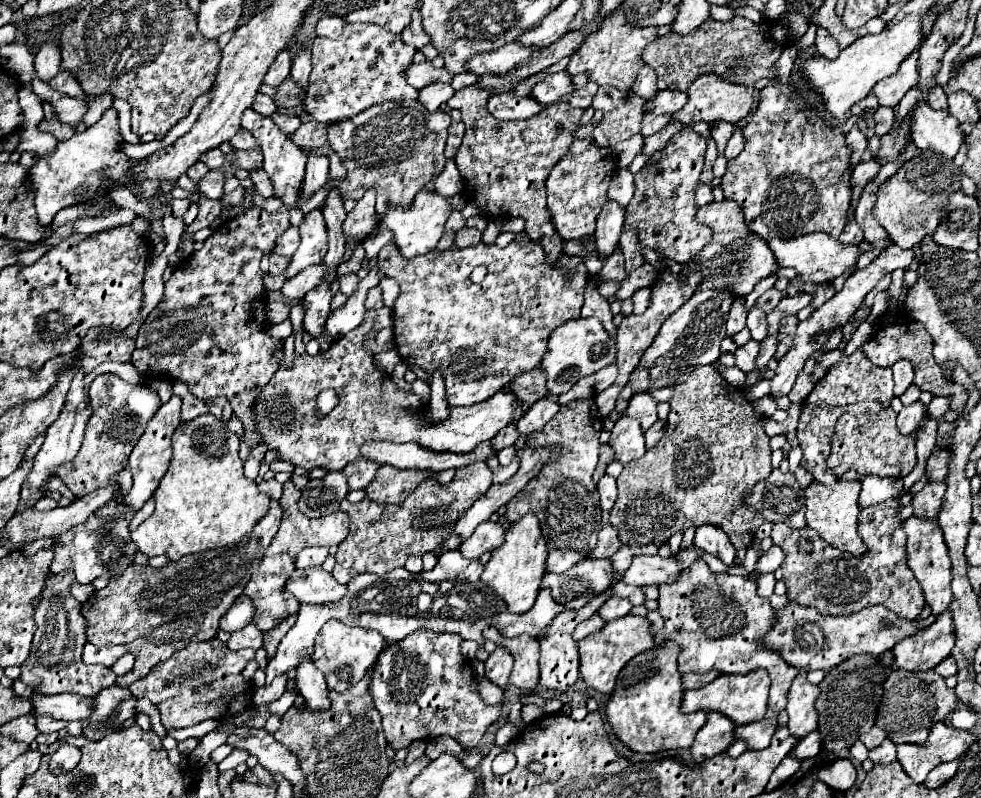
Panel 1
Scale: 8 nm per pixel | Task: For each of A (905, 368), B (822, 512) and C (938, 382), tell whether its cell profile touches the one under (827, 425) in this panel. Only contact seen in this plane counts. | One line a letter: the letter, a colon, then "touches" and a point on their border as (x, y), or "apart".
A: touches (893, 381)
B: touches (824, 483)
C: touches (871, 361)

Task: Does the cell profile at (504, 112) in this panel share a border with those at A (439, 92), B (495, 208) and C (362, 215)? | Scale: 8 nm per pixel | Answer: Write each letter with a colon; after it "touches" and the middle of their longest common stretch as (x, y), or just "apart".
A: apart
B: touches (507, 120)
C: apart

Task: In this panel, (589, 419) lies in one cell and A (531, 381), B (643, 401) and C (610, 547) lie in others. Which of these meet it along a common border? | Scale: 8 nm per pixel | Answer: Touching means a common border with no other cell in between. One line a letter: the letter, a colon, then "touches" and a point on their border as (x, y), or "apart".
A: apart
B: apart
C: touches (595, 542)

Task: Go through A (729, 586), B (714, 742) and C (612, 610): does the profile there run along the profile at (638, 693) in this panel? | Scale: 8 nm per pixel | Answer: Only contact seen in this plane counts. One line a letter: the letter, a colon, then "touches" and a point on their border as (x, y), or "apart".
A: touches (678, 652)
B: touches (697, 731)
C: apart

